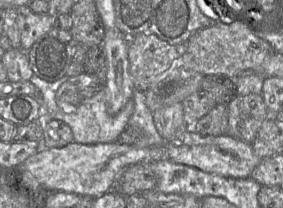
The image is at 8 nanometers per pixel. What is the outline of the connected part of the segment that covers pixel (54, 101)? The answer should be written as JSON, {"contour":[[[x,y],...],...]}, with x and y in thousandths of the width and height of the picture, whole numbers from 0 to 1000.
{"contour":[[[124,356],[106,394],[134,433],[134,476],[148,500],[148,567],[180,567],[233,591],[258,639],[261,683],[286,692],[343,692],[406,683],[431,630],[449,611],[456,572],[473,534],[473,481],[463,471],[445,505],[410,548],[389,553],[378,538],[378,423],[360,423],[339,457],[314,476],[293,476],[283,500],[254,505],[244,490],[216,486],[198,466],[201,438],[230,404],[212,380],[191,394],[166,394]]]}

